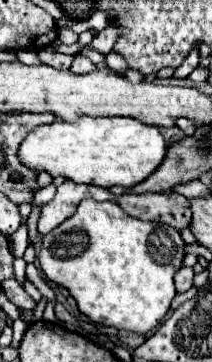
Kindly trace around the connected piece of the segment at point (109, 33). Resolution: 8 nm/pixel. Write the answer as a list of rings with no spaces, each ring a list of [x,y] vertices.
[[[112,25],[112,27],[106,27],[104,31],[100,31],[100,33],[92,39],[90,47],[96,49],[96,51],[100,51],[102,55],[106,55],[106,53],[112,51],[112,45],[114,45],[114,41],[116,41],[118,35],[120,35],[120,31],[118,31],[114,25]]]

